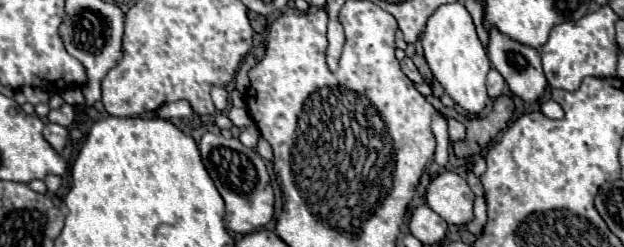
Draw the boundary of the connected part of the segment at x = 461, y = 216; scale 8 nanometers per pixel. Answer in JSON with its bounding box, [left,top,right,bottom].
[426,172,474,226]

